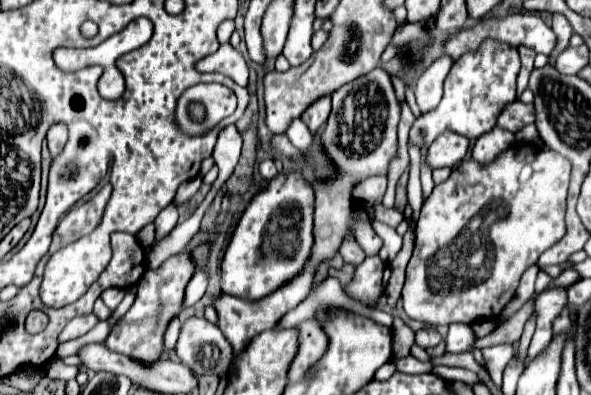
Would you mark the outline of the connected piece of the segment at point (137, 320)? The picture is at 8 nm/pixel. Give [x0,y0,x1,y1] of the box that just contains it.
[105,252,195,362]

